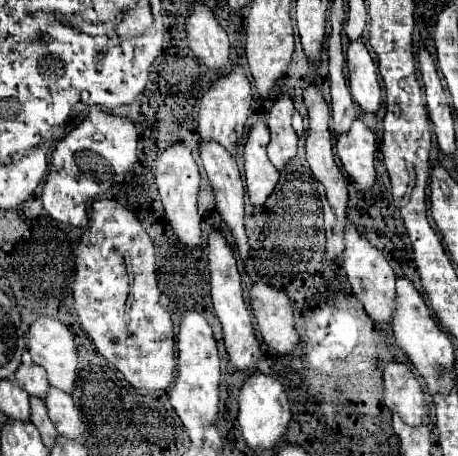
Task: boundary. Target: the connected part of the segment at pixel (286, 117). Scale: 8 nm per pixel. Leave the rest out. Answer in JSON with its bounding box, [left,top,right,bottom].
[267,93,299,171]

